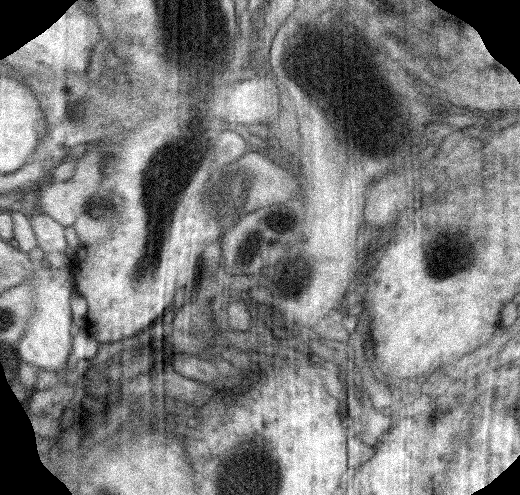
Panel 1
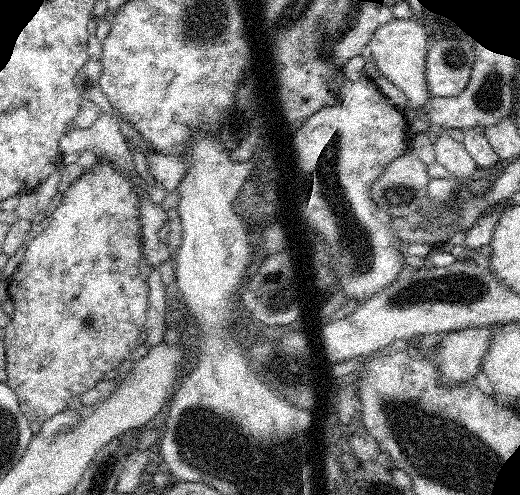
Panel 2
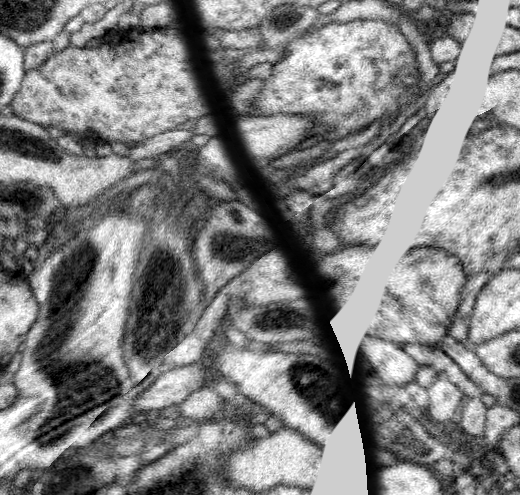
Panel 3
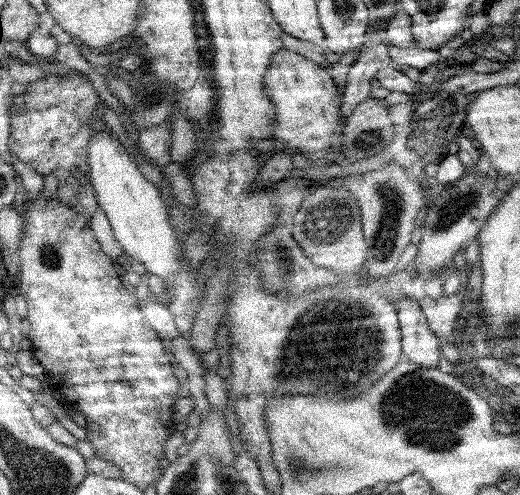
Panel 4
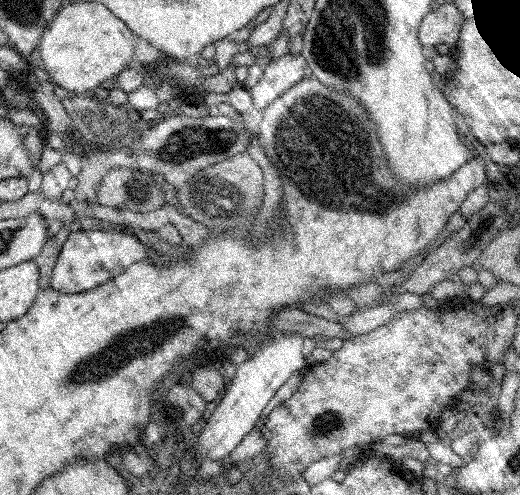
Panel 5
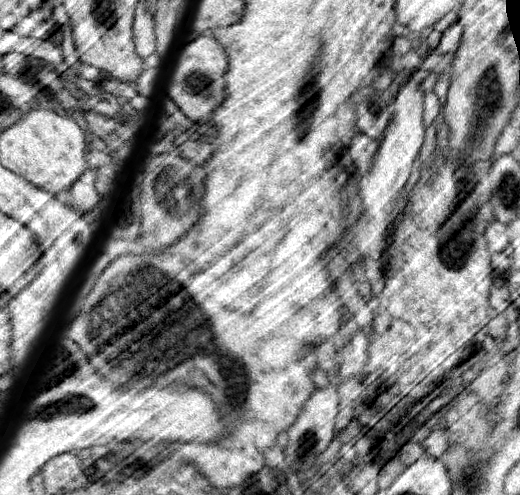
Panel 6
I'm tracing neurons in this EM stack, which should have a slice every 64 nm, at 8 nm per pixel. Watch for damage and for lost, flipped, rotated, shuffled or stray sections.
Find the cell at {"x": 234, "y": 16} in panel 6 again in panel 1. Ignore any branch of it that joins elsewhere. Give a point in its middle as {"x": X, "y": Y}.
{"x": 48, "y": 342}

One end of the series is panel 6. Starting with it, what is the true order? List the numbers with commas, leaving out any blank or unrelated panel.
6, 5, 4, 3, 2, 1

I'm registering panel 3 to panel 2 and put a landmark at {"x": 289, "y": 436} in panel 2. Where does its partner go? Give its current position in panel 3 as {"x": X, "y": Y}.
{"x": 101, "y": 350}

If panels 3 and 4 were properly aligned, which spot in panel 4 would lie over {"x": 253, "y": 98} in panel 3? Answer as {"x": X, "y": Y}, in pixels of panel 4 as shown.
{"x": 82, "y": 201}

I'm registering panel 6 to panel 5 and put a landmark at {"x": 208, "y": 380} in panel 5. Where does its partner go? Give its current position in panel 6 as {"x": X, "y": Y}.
{"x": 354, "y": 144}

